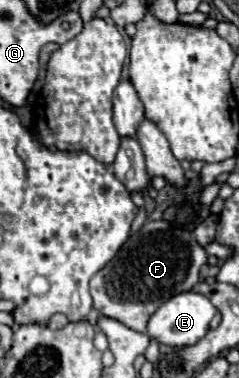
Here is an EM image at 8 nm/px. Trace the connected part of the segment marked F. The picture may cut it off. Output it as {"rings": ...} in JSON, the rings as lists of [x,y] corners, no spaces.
{"rings":[[[146,221],[138,233],[132,233],[114,259],[90,279],[94,309],[126,327],[144,333],[150,315],[172,295],[190,291],[200,281],[200,269],[206,263],[206,251],[186,231],[166,221]]]}

